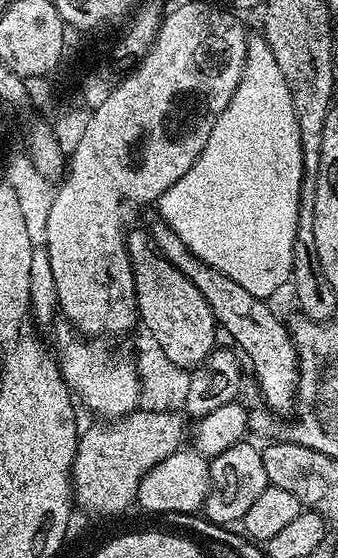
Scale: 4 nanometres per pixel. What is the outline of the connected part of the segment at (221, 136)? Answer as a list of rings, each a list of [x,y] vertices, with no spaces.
[[[262,35],[247,38],[245,71],[229,107],[221,111],[213,131],[209,131],[209,143],[197,155],[193,167],[165,191],[157,202],[162,224],[167,225],[185,243],[185,247],[197,259],[212,265],[221,275],[229,275],[233,283],[241,283],[249,295],[264,299],[290,282],[293,277],[293,247],[299,226],[299,192],[303,182],[301,159],[301,135],[297,119],[293,115],[293,99],[273,59],[273,51]]]

